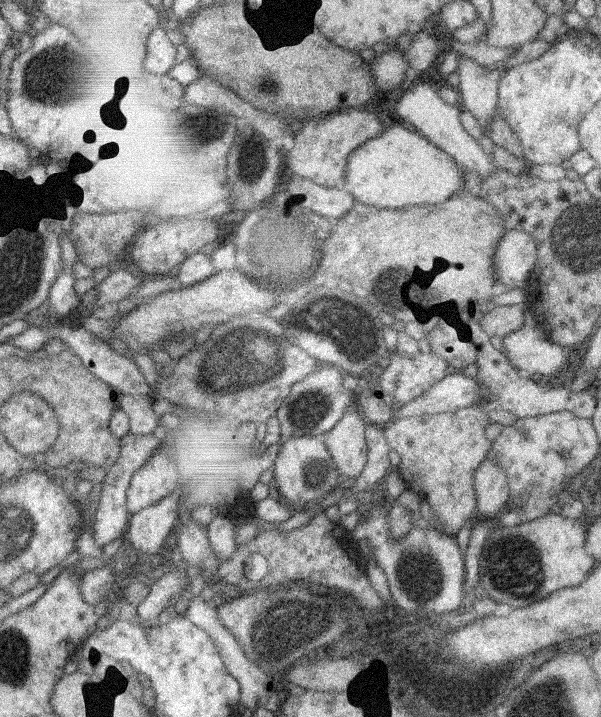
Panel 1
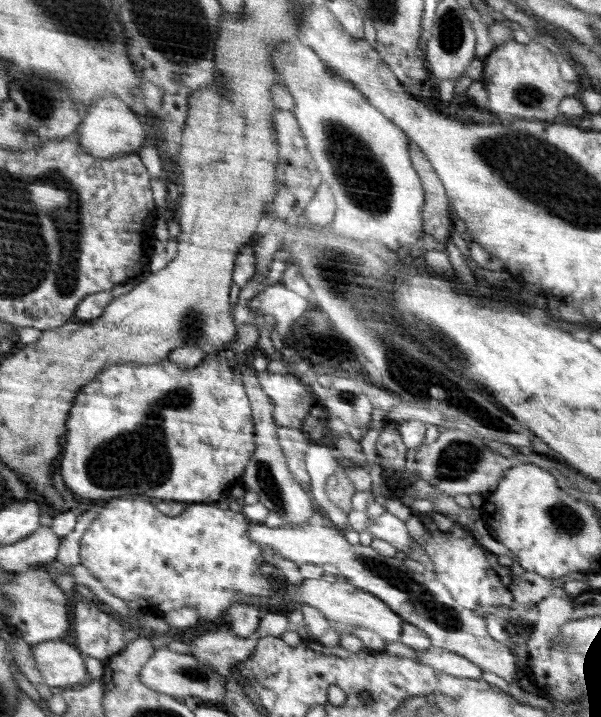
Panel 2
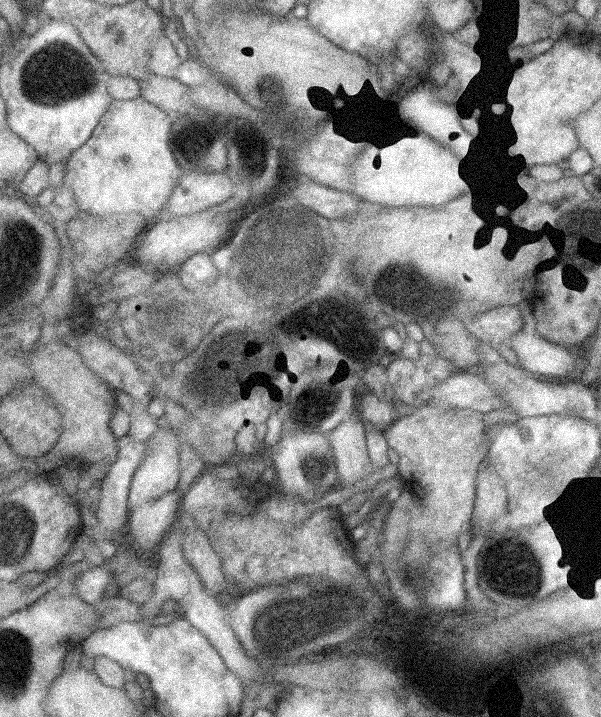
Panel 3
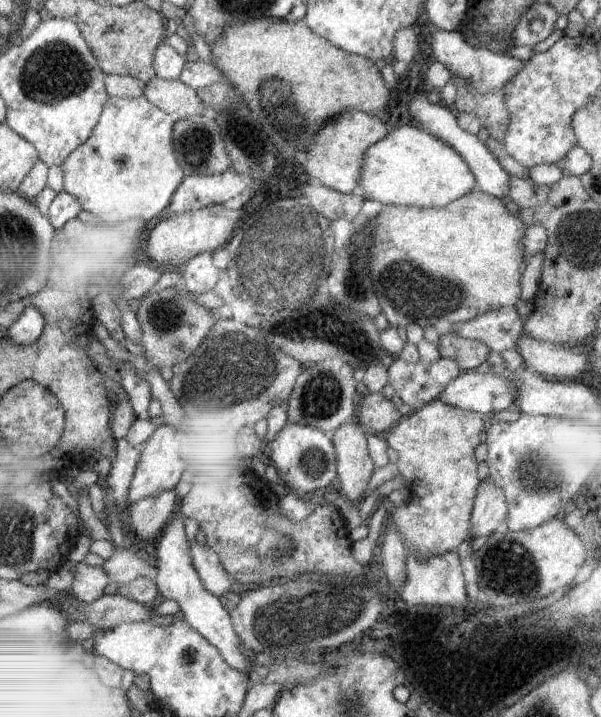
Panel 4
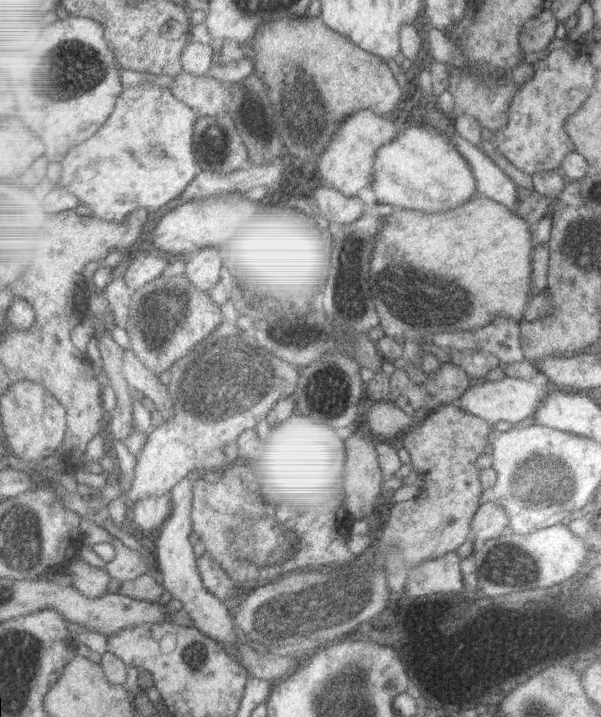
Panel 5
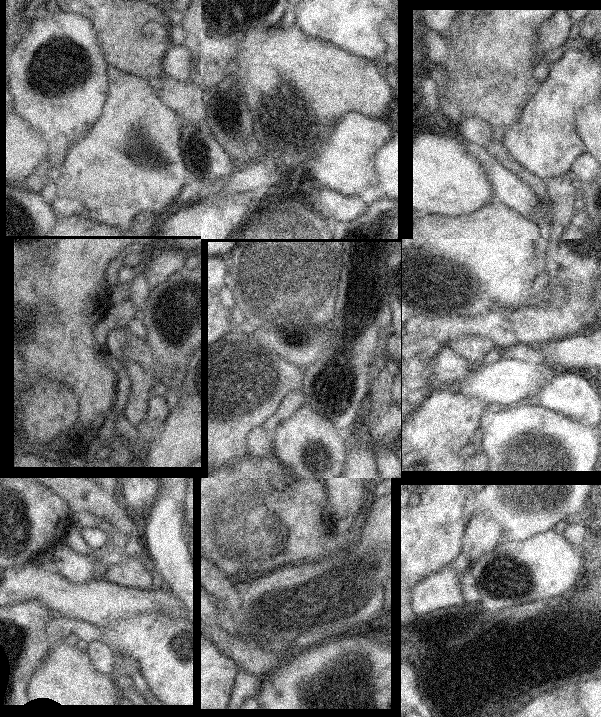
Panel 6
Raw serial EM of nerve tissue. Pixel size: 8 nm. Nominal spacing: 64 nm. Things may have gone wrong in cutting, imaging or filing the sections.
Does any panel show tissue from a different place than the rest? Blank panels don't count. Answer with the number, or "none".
2

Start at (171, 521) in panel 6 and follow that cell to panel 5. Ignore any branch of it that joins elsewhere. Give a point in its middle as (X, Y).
(176, 561)

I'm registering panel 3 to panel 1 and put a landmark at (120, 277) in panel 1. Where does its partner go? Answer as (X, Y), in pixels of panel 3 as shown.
(120, 277)

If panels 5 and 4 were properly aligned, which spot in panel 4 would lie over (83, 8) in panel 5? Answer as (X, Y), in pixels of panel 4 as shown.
(67, 8)

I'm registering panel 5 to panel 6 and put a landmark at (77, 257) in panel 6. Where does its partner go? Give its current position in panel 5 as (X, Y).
(54, 258)

